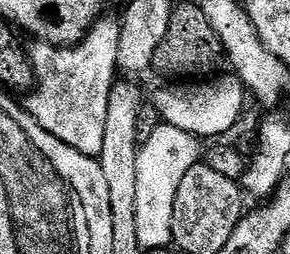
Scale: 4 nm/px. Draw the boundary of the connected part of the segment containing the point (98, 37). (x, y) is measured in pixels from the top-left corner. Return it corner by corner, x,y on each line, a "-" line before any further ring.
100,17
96,19
91,30
88,31
81,42
76,43
74,47
53,47
50,43
36,42
34,44
35,48
32,46
29,51
33,72
33,90
26,96
28,99
27,103
25,99
25,110
35,118
37,125
41,125
41,129
45,129
50,135
57,137
57,141
65,141
65,145
77,149
77,153
85,153
92,157
98,157
101,153
101,145
105,145
105,117
109,117
109,93
116,82
117,66
119,64
119,23
116,22
116,20
113,21
107,18
108,17

